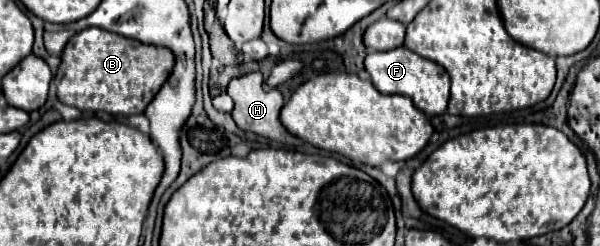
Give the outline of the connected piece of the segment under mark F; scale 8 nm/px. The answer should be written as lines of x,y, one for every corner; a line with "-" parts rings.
397,47
383,53
369,53
365,57
365,69
371,75
373,85
383,95
403,95
413,101
413,105
423,111
427,117
443,115
449,101
449,75
435,61
427,61
407,47

